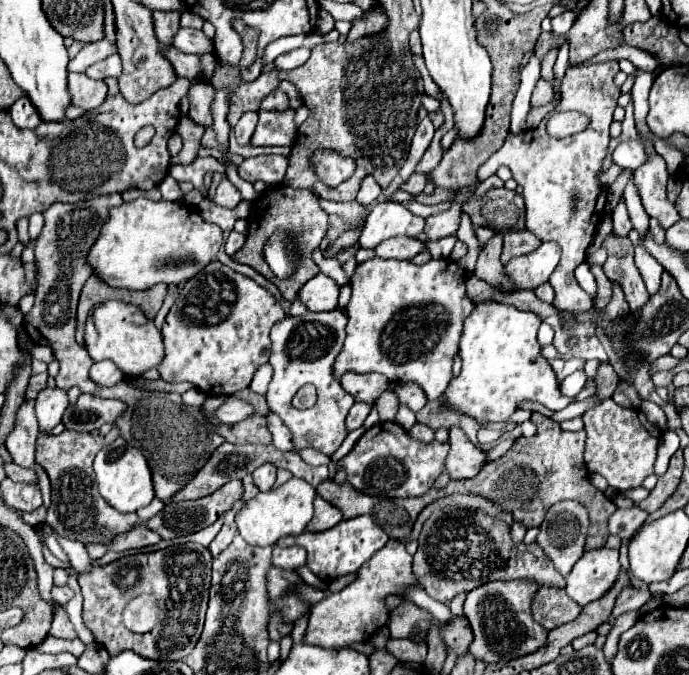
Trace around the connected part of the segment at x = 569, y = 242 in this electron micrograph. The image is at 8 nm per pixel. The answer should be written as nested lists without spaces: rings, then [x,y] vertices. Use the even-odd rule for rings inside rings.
[[[606,62],[606,74],[596,74],[594,66],[570,66],[562,80],[562,100],[556,112],[582,112],[590,118],[588,128],[566,138],[552,138],[546,132],[548,118],[544,118],[534,130],[526,130],[516,136],[510,134],[504,146],[494,152],[478,170],[478,178],[486,180],[488,176],[496,174],[498,166],[510,168],[518,186],[524,188],[522,196],[526,202],[526,228],[534,232],[542,242],[556,242],[562,248],[562,260],[548,282],[554,288],[552,306],[556,306],[556,310],[560,312],[564,328],[570,328],[576,322],[576,316],[592,308],[592,296],[578,286],[574,268],[586,260],[586,248],[604,216],[608,188],[598,182],[598,176],[602,172],[602,160],[608,152],[612,112],[620,96],[620,88],[614,84],[618,70],[618,62]],[[576,192],[580,194],[578,202],[574,202]],[[572,206],[576,208],[576,212],[572,212]]]

